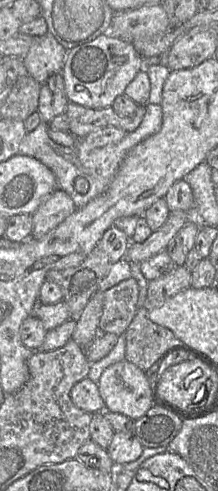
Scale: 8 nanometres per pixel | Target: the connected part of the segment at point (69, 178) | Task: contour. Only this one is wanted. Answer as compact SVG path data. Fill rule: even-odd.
M146 104L145 114L140 125L133 132L129 132L119 142L105 147L90 149L83 146L82 140L75 145L65 147L55 143L48 135L48 123L41 121L31 132L27 132L22 139L18 154L30 156L48 167L56 177L57 189L64 190L74 201L77 208L81 208L105 192L112 183L122 161L138 143L158 133L162 127L162 107L158 104ZM83 178L88 183L86 192L81 193L75 187L77 179Z

